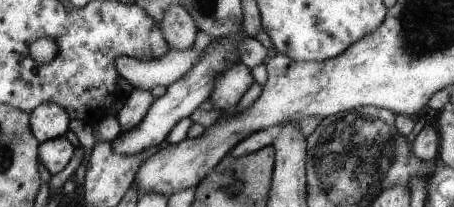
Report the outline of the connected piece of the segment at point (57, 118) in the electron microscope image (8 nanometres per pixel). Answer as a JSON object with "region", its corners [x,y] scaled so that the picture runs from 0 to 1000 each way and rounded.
{"region":[[[126,498],[84,502],[62,551],[64,628],[84,691],[139,662],[150,633],[152,580],[145,531]]]}

